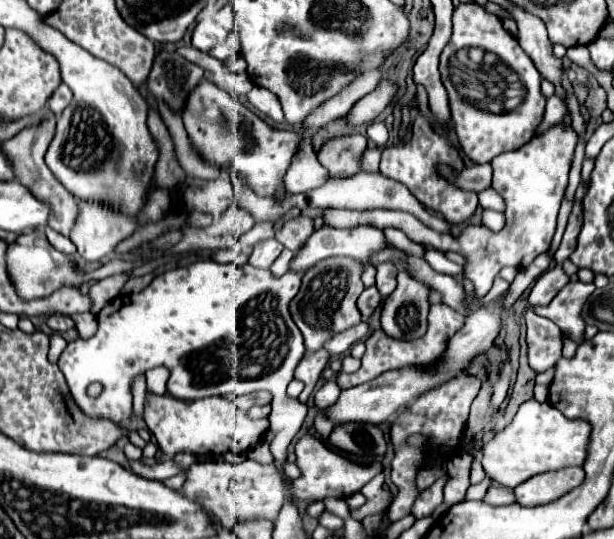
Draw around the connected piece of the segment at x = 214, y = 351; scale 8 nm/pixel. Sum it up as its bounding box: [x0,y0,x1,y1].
[57,261,307,467]

